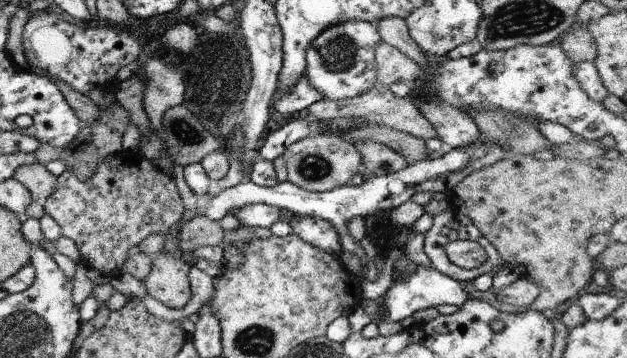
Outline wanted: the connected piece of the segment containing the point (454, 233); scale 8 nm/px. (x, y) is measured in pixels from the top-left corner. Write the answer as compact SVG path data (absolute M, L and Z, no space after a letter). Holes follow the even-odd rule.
M449 209L447 211L442 211L442 213L432 217L432 219L433 223L431 224L430 229L426 231L426 234L424 234L423 250L428 261L430 261L430 265L441 275L450 277L450 279L458 282L472 282L476 277L490 272L493 268L499 269L500 266L504 265L500 260L499 255L496 254L494 247L484 239L484 237L478 232L478 229L474 227L468 218L461 217L461 215L457 214L453 209ZM452 240L471 240L478 243L486 252L485 261L479 267L473 268L472 270L464 270L454 266L452 263L447 261L445 252L443 251L445 244Z

